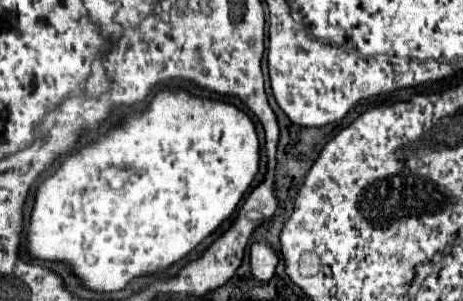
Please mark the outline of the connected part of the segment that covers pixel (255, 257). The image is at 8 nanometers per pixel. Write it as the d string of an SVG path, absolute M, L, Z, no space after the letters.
M253 243L251 247L251 275L259 283L271 281L277 267L277 255L269 243Z

